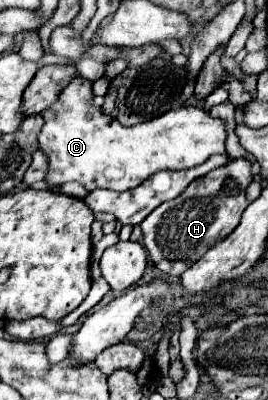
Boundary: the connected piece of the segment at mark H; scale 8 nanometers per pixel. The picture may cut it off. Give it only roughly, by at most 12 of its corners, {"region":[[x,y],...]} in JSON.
{"region":[[251,163],[195,179],[141,223],[155,267],[179,277],[249,205]]}

